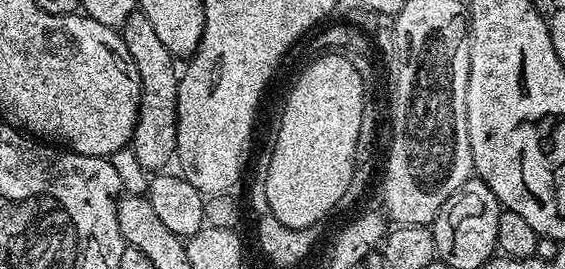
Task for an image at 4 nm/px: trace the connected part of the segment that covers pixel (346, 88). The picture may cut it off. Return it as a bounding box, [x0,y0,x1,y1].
[268,53,366,231]

